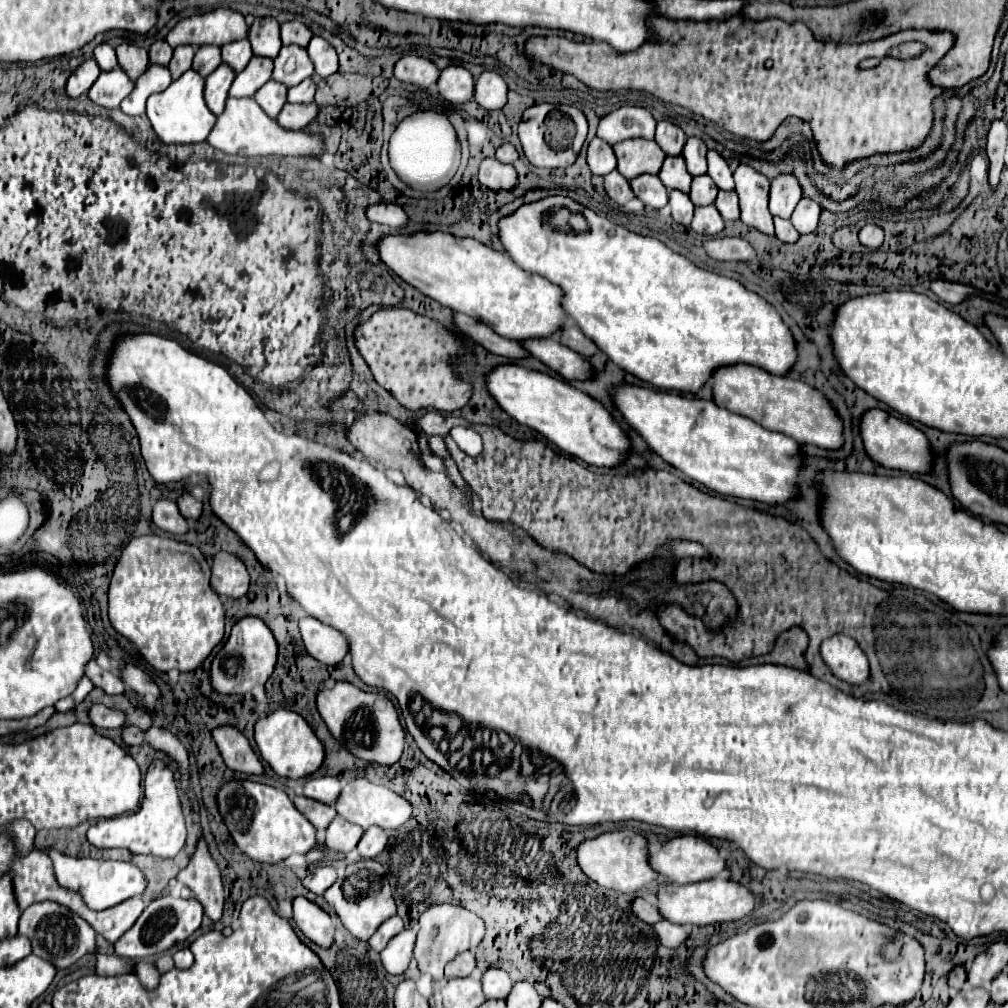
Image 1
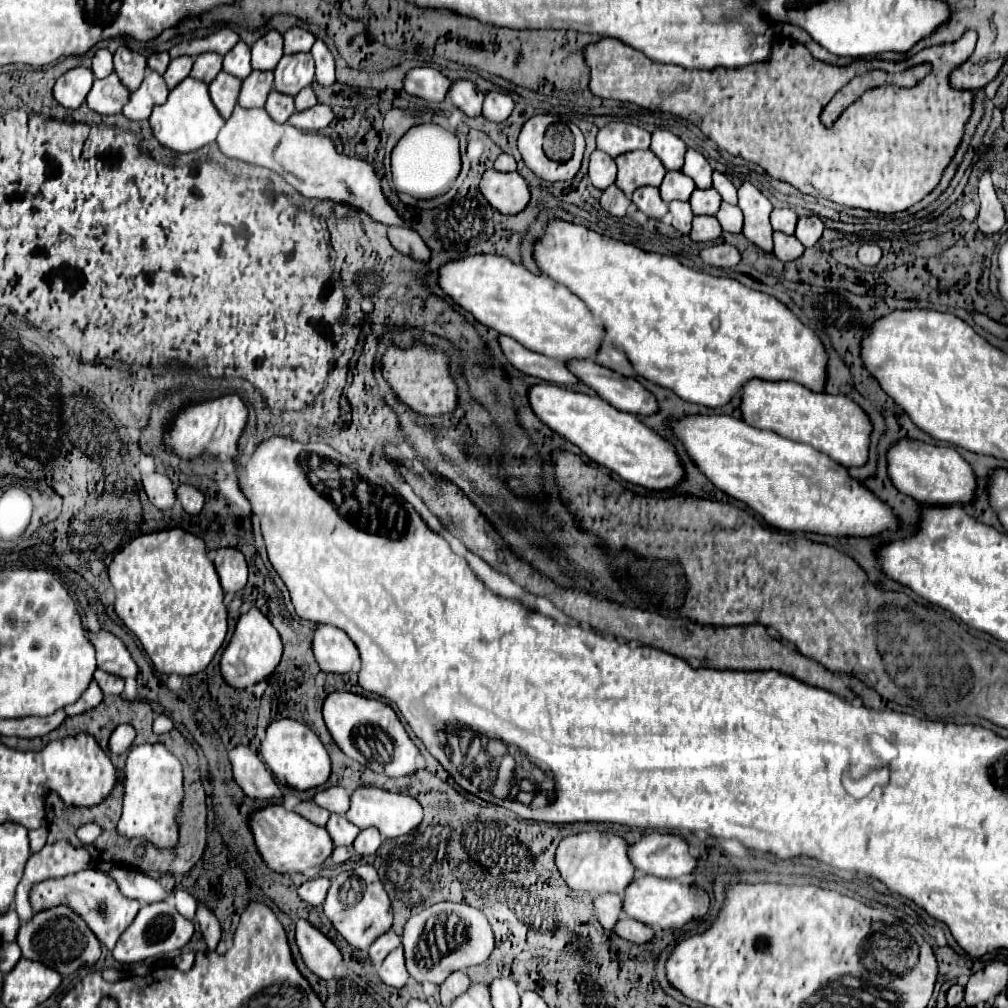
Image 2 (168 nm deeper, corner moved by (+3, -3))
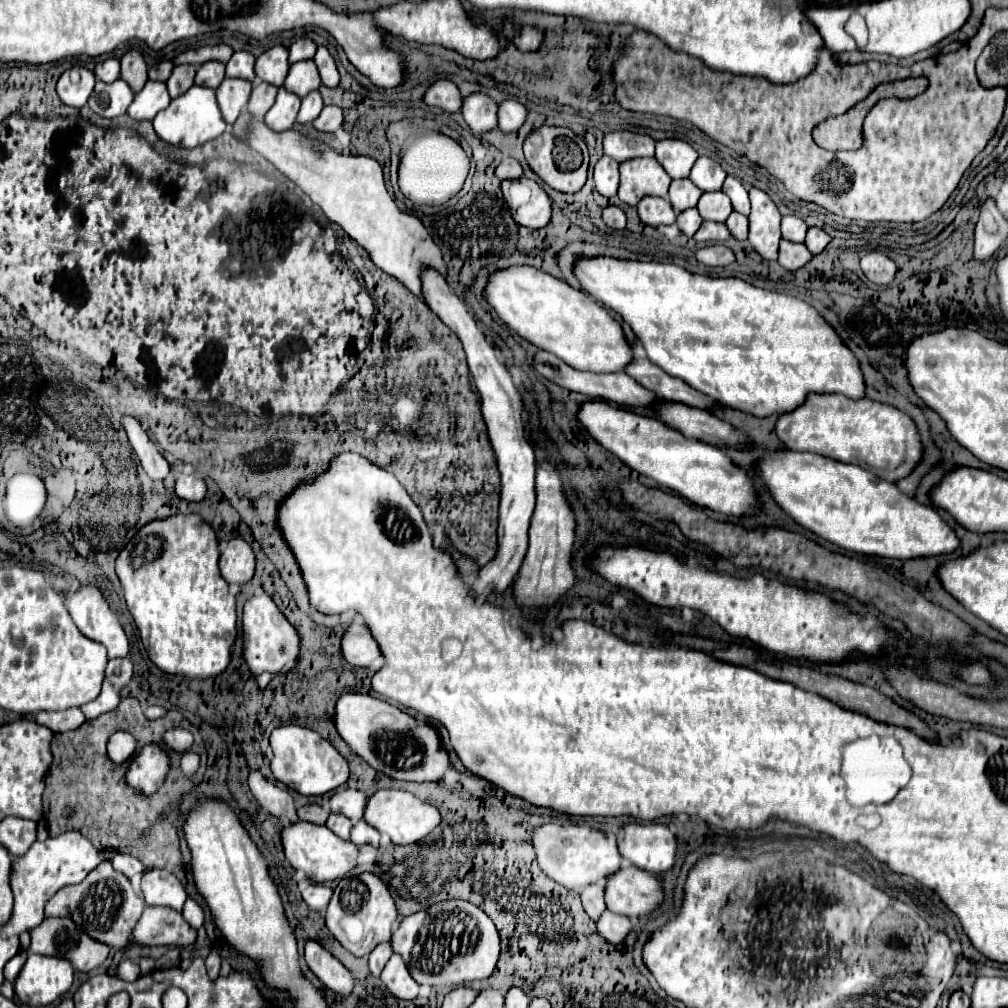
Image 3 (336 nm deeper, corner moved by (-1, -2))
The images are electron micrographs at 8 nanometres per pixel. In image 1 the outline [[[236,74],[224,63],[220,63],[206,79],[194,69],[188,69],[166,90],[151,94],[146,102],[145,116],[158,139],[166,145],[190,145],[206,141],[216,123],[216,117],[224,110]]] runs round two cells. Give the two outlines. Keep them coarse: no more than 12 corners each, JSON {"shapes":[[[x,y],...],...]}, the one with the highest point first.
{"shapes":[[[220,63],[205,79],[204,100],[216,117],[236,74]],[[188,69],[151,94],[145,116],[166,145],[206,141],[216,123],[205,79]]]}

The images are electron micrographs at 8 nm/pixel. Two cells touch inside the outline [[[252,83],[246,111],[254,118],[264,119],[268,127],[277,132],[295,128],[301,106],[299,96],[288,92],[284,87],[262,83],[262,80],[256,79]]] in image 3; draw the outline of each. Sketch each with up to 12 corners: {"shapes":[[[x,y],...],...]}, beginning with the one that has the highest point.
{"shapes":[[[262,80],[253,88],[246,111],[264,119],[278,93],[278,87]],[[278,87],[264,121],[277,132],[295,128],[299,96]]]}

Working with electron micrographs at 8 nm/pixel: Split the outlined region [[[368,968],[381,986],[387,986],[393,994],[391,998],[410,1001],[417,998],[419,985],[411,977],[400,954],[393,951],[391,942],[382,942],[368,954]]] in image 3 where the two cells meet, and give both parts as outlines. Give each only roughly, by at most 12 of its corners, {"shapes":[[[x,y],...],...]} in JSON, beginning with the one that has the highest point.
{"shapes":[[[382,942],[368,954],[368,968],[379,978],[394,954],[391,942]],[[392,954],[379,977],[391,998],[417,998],[419,985],[400,954]]]}

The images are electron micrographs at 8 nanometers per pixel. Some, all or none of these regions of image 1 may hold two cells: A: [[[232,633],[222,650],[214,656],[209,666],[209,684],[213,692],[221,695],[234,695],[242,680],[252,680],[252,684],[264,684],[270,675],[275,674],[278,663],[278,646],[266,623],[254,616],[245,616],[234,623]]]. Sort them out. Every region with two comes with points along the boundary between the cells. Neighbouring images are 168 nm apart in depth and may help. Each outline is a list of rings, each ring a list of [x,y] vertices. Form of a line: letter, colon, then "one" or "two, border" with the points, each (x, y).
A: one

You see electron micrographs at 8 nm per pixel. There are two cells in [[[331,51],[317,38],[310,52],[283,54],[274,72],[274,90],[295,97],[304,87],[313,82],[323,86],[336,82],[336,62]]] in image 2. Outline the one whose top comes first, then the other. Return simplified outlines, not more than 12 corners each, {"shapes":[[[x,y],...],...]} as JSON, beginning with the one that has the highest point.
{"shapes":[[[324,41],[310,50],[316,82],[334,85],[336,62]],[[310,52],[283,54],[274,90],[294,98],[316,82]]]}

